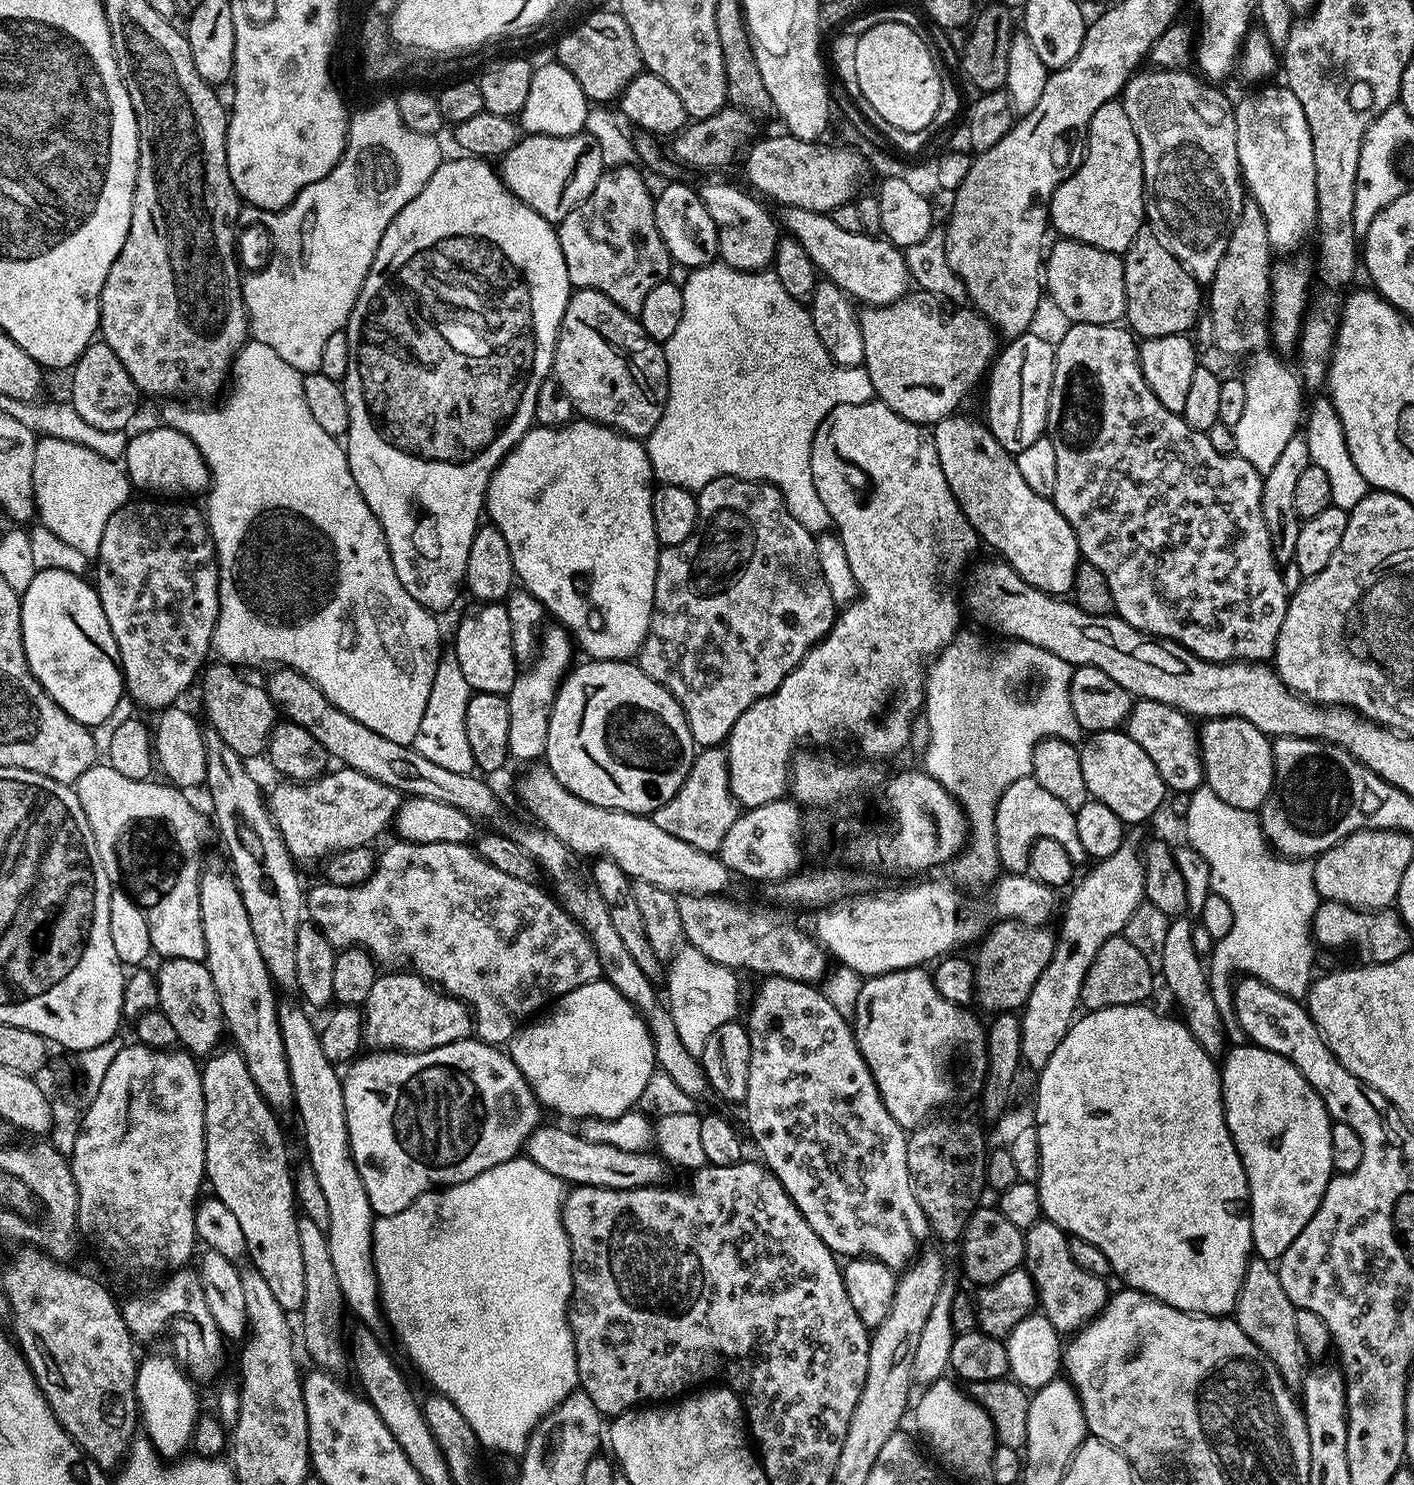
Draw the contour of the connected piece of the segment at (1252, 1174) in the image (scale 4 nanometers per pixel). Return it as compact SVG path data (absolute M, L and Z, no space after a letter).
M1251 1042L1235 1045L1223 1057L1220 1089L1224 1095L1226 1126L1230 1130L1248 1179L1252 1251L1261 1261L1278 1262L1282 1254L1290 1250L1290 1242L1294 1242L1294 1238L1302 1234L1306 1222L1314 1218L1314 1210L1318 1210L1326 1194L1326 1186L1333 1178L1330 1130L1334 1121L1329 1116L1322 1098L1318 1098L1310 1082L1306 1082L1306 1078L1298 1074L1298 1070L1289 1060L1282 1058L1282 1054L1274 1054Z

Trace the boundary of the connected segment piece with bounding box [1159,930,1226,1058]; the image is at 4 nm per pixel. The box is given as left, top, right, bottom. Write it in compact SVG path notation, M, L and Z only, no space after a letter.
M1172 930L1166 934L1159 975L1168 983L1168 988L1172 991L1177 1006L1180 1007L1179 1015L1182 1017L1182 1023L1190 1030L1190 1034L1194 1034L1198 1046L1202 1046L1202 1050L1206 1050L1206 1054L1210 1054L1213 1058L1223 1057L1226 1052L1224 1023L1218 1014L1218 1006L1214 1006L1214 994L1208 985L1205 961L1200 961L1196 940L1190 933Z

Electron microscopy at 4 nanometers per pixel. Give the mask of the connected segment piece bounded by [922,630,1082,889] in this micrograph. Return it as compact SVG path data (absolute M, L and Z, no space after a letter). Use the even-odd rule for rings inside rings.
M967 630L961 631L940 651L940 655L933 659L924 682L922 716L928 722L928 744L922 749L922 768L960 803L964 816L968 819L968 842L950 864L953 876L951 879L957 885L965 884L960 885L965 889L987 889L995 884L1001 875L996 841L996 807L1008 787L1031 776L1037 742L1053 736L1076 744L1082 736L1078 718L1074 718L1074 706L1070 706L1073 664L1058 658L1058 654L1042 650L1033 644L1016 642L1011 646L1013 648L1008 648L1005 652L991 652L990 649L984 648L978 637L971 636ZM1035 668L1040 668L1040 689L1033 700L1023 700L1015 692L1015 688Z

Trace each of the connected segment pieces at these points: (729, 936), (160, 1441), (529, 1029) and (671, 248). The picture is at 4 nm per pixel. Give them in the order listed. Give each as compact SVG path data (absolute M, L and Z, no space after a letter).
M686 892L676 896L676 901L678 902L678 914L682 917L682 930L684 931L684 940L687 941L689 945L698 950L702 950L702 954L706 954L706 958L710 958L714 962L718 962L722 966L733 970L741 970L740 968L745 968L748 972L761 972L759 975L761 977L767 978L769 976L781 976L782 978L790 978L791 980L797 980L803 984L812 986L817 982L823 981L825 979L826 973L829 971L830 963L829 957L826 955L825 949L821 948L819 943L811 935L808 936L800 928L795 928L792 924L780 924L780 916L776 912L771 912L768 908L751 908L748 904L739 904L736 900L727 900L727 895L717 894L714 896L699 896L697 892Z
M171 1355L148 1356L139 1361L136 1370L138 1416L142 1421L143 1435L151 1440L153 1448L161 1457L179 1457L183 1453L180 1451L191 1445L196 1417L202 1412L195 1387L197 1385Z
M603 978L570 990L543 1014L525 1023L508 1041L506 1051L547 1111L549 1108L560 1116L588 1116L592 1120L617 1120L622 1114L633 1111L639 1105L642 1090L646 1090L646 1082L650 1082L658 1068L646 1022Z
M665 183L665 188L655 193L656 221L658 234L662 234L662 242L666 242L666 250L672 255L673 261L679 267L681 264L684 270L691 270L715 261L720 247L714 218L710 218L710 210L706 210L699 191L688 184L680 183Z

